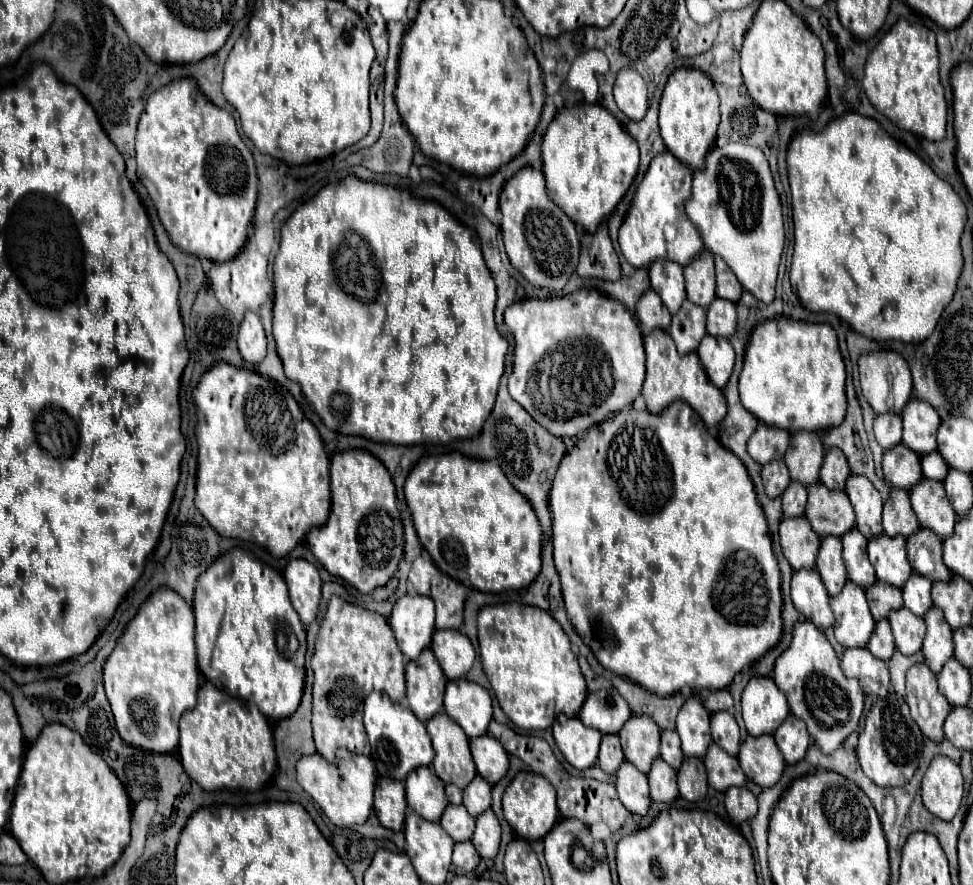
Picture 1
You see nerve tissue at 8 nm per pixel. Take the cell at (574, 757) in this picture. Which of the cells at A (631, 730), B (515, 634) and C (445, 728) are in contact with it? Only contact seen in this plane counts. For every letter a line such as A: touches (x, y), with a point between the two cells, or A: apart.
A: apart
B: touches (565, 716)
C: apart

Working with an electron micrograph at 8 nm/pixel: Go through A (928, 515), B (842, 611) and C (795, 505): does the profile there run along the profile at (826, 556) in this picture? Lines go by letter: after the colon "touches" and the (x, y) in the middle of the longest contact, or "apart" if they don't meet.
A: apart
B: touches (840, 590)
C: apart

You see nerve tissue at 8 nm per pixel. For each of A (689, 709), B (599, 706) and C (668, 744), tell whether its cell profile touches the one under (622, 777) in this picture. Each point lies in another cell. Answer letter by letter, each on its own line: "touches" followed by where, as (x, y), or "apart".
A: apart
B: apart
C: apart

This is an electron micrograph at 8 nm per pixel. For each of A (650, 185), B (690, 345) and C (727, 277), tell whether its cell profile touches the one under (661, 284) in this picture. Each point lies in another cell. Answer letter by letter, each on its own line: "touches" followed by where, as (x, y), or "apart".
A: touches (666, 260)
B: touches (680, 307)
C: apart

